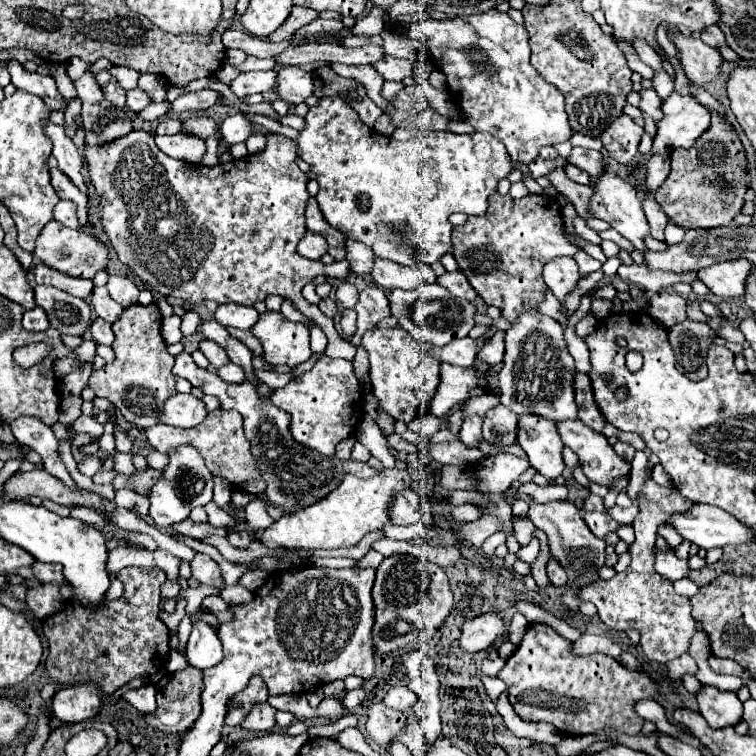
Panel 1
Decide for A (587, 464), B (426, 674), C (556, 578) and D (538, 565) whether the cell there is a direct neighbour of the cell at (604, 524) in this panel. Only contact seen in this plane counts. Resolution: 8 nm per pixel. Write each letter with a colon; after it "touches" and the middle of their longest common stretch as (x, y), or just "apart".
A: apart
B: apart
C: apart
D: apart

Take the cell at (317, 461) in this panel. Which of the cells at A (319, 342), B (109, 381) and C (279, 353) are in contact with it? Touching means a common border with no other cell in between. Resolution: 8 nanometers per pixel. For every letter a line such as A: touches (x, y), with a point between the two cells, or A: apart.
A: apart
B: touches (172, 367)
C: apart

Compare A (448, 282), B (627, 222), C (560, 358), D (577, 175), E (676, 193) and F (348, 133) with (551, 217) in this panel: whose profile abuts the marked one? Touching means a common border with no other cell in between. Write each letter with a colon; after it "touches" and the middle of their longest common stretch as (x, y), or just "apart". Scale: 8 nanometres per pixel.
A: touches (468, 281)
B: apart
C: touches (523, 310)
D: apart
E: apart
F: touches (484, 207)

